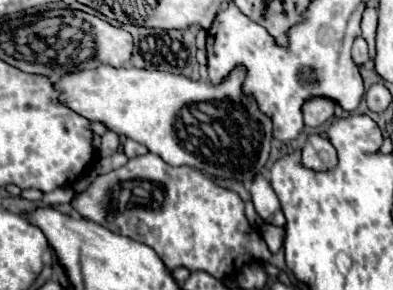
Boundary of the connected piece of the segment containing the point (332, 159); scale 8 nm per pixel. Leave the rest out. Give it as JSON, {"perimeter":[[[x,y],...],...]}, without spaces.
{"perimeter":[[[310,135],[302,147],[302,165],[312,171],[330,171],[338,165],[338,153],[326,137]]]}

